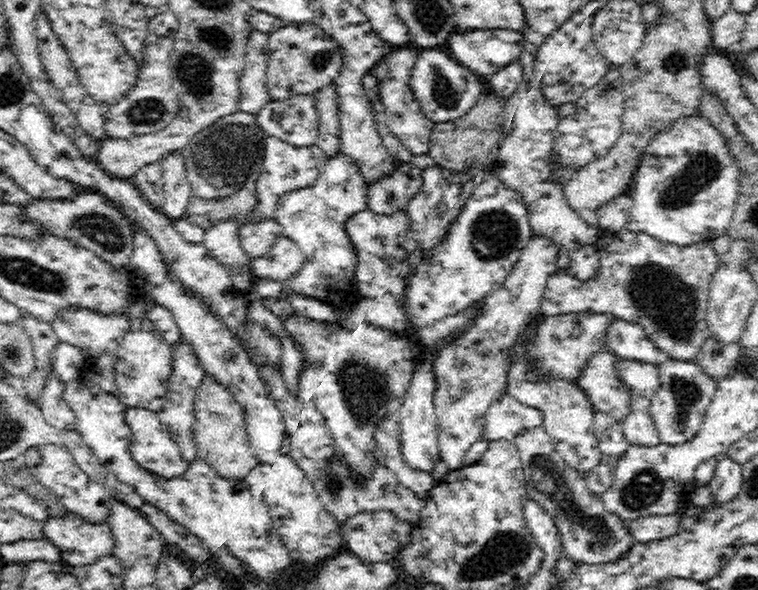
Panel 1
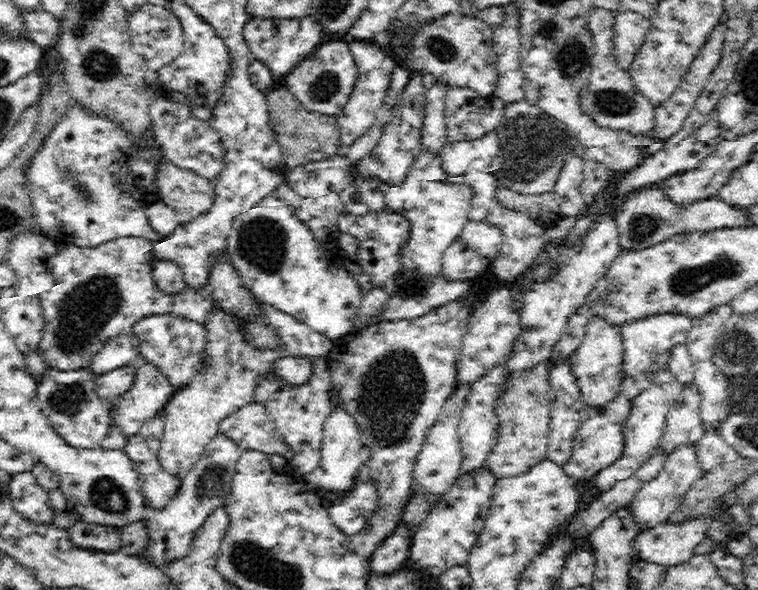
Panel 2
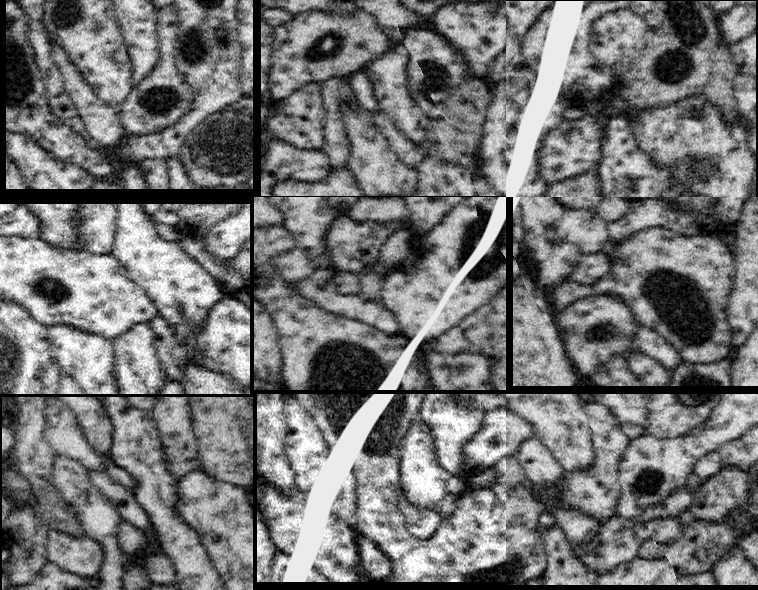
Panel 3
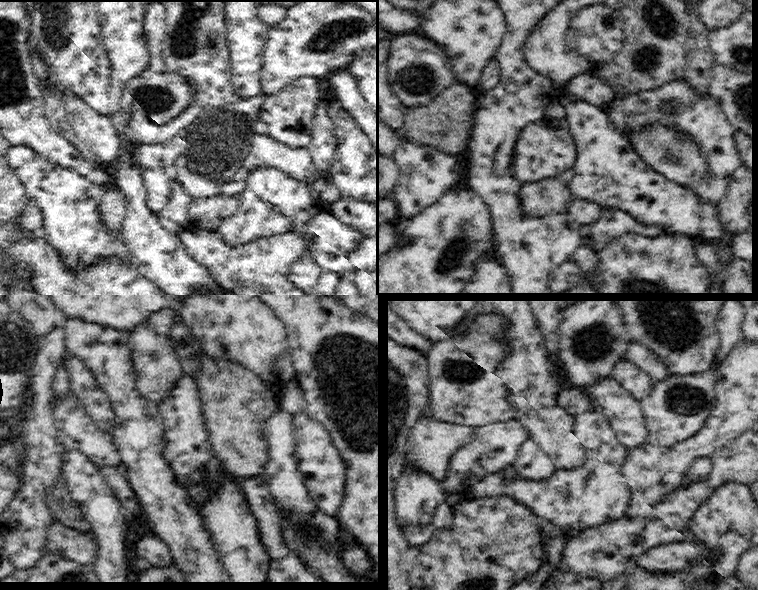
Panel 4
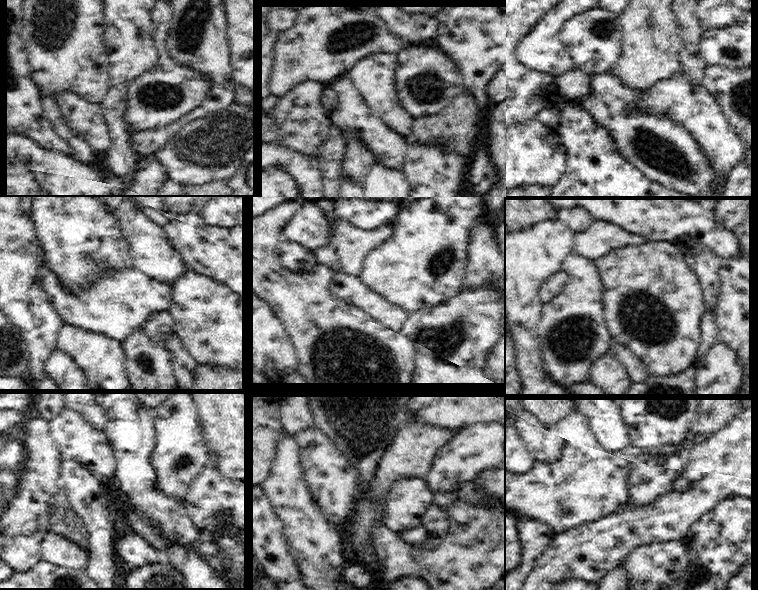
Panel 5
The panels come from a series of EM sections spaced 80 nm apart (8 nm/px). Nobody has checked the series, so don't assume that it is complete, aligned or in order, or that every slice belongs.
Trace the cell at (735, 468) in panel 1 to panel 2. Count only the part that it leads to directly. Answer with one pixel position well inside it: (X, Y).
(30, 500)

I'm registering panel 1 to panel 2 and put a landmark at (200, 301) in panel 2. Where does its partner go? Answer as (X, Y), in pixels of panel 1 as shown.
(552, 293)

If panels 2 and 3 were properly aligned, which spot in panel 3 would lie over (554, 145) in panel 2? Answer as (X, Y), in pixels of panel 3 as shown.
(213, 143)

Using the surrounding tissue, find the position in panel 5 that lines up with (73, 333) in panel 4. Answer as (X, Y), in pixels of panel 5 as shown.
(67, 335)

